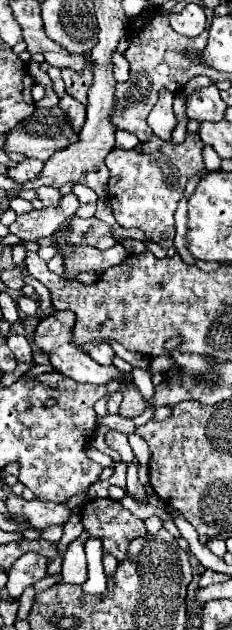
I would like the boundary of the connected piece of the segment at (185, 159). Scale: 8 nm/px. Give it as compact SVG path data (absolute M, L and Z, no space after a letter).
M186 134L186 140L180 144L150 136L150 140L140 142L132 150L112 148L106 156L106 166L110 168L108 204L112 206L116 222L122 228L142 230L146 240L156 242L164 250L174 246L176 204L184 196L186 182L204 170L202 148L204 142L198 134Z

